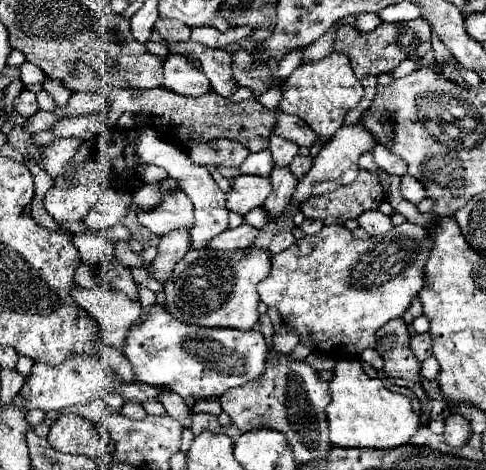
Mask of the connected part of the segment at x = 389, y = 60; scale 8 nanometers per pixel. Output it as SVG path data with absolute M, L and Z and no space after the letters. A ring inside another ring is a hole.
M409 20L403 24L381 24L373 32L360 32L350 25L342 25L337 32L335 52L351 60L353 72L359 80L365 76L379 76L391 72L401 60L419 60L431 50L431 26L425 20Z

